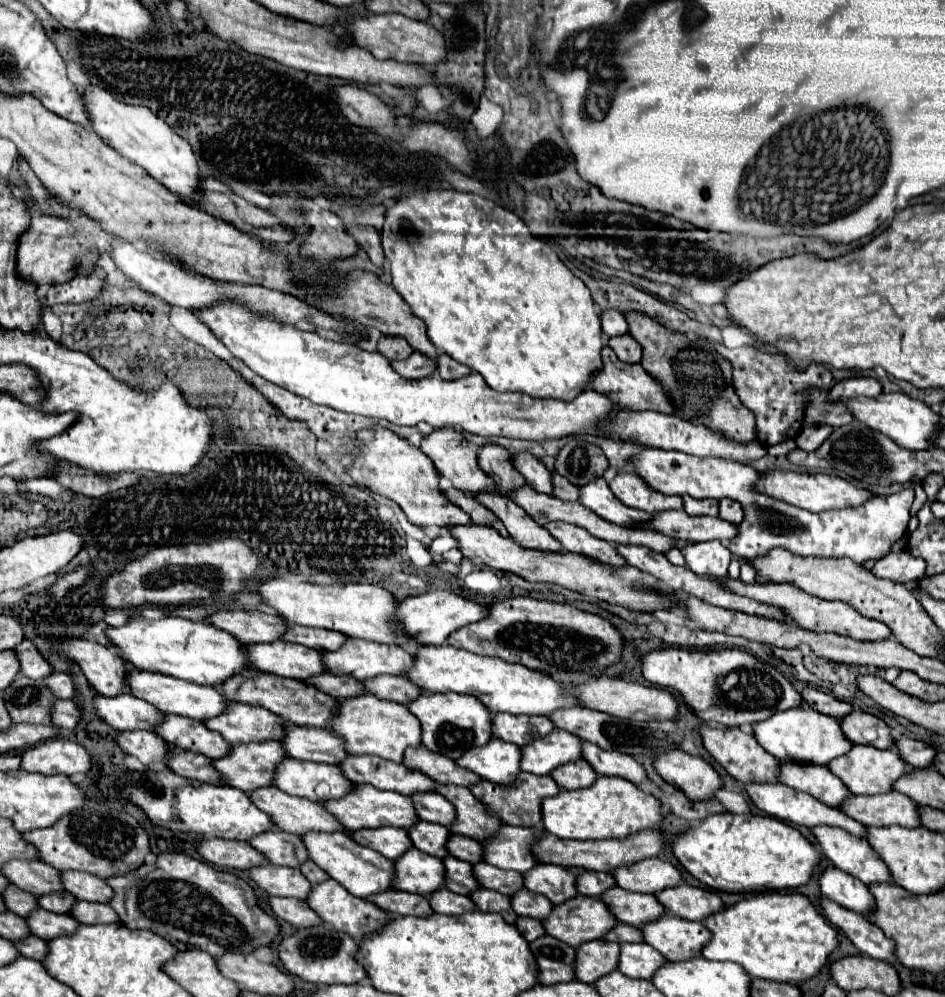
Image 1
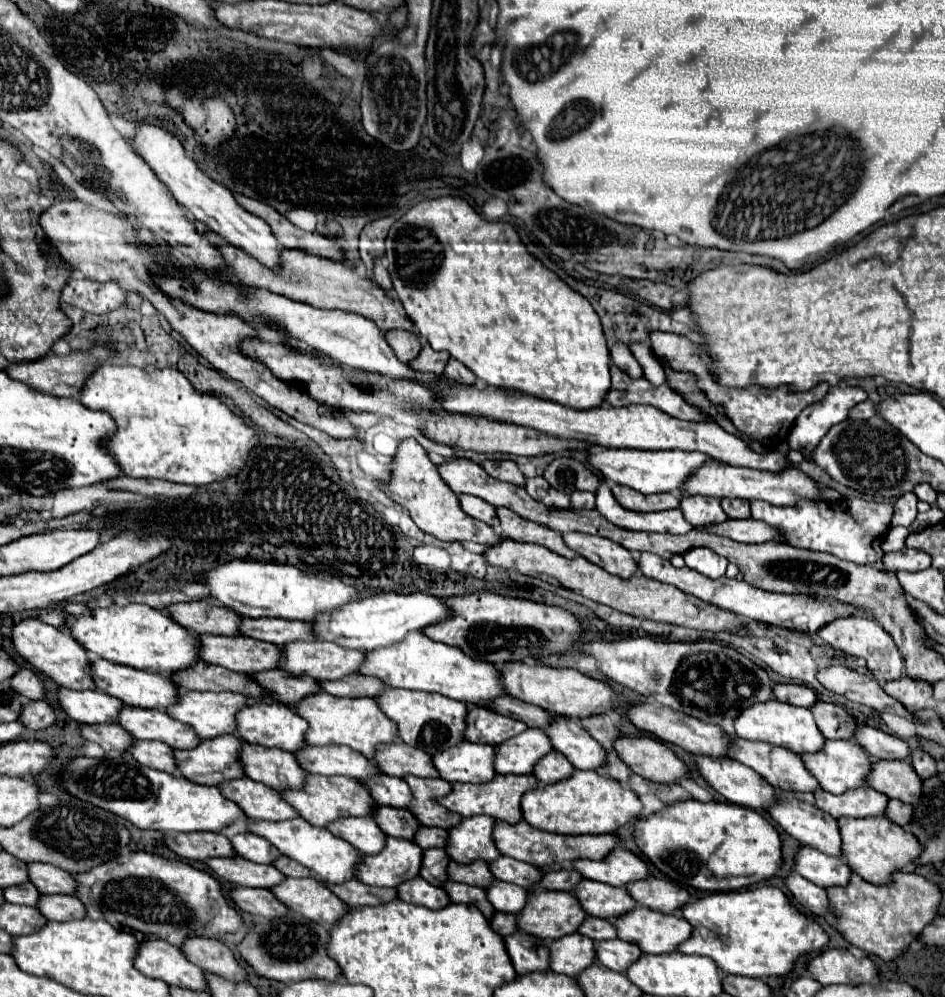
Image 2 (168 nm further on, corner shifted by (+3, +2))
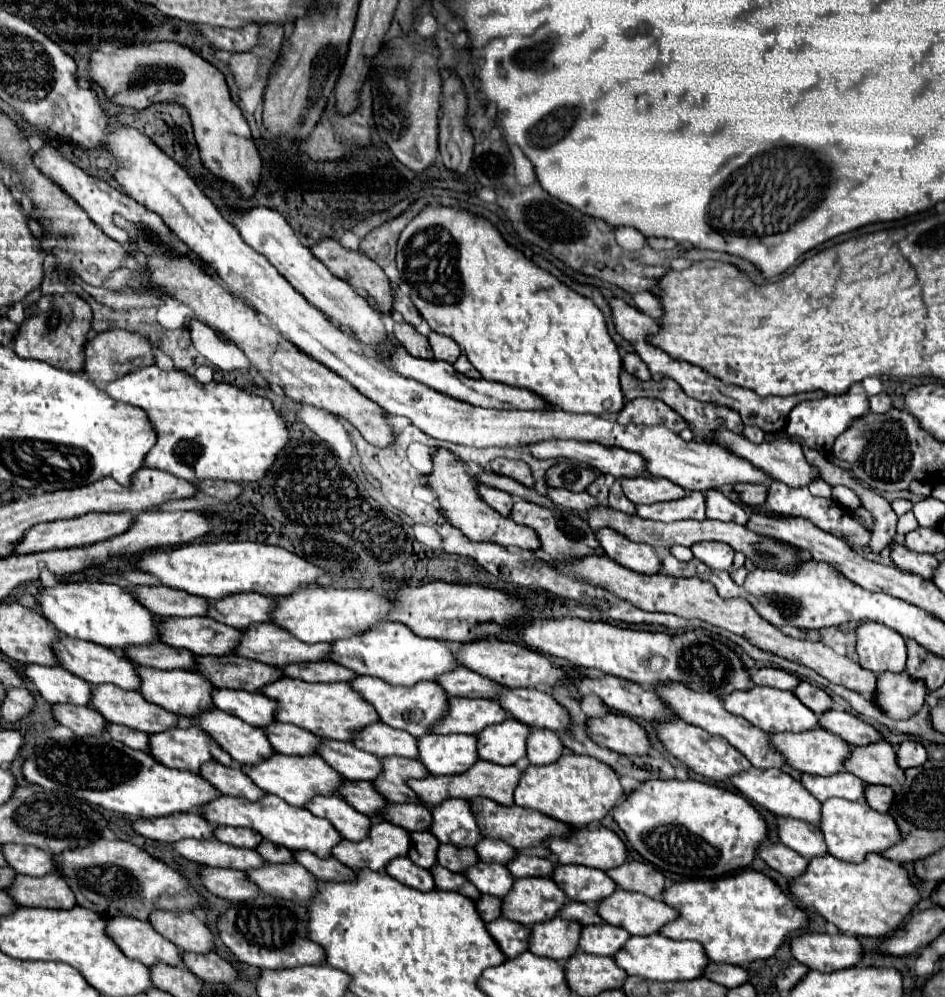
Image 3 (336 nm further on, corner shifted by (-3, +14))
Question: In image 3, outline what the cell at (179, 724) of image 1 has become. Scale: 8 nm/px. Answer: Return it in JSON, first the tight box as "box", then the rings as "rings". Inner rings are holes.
{"box":[91,685,177,733],"rings":[[[95,685],[91,705],[109,723],[139,729],[143,733],[159,733],[177,723],[177,715],[147,703],[139,691],[125,691],[115,685]]]}

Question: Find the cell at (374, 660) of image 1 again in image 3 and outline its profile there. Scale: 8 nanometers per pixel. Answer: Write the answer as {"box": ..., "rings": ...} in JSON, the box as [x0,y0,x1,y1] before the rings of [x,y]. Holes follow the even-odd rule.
{"box":[235,623,329,667],"rings":[[[269,623],[251,625],[241,633],[243,641],[239,641],[239,649],[235,649],[235,655],[261,661],[273,667],[283,667],[301,661],[323,661],[329,649],[327,643],[303,643],[291,637],[287,631],[277,629]]]}

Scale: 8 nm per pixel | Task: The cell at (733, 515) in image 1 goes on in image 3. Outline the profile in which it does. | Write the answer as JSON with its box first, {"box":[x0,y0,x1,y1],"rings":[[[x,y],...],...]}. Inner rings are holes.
{"box":[735,483,767,505],"rings":[[[739,483],[735,485],[735,493],[739,499],[747,505],[763,505],[767,499],[767,485],[757,485],[757,483]]]}

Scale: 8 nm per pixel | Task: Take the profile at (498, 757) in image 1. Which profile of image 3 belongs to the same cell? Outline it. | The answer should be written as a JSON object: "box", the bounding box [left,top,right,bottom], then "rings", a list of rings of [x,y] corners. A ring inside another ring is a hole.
{"box":[417,735,477,775],"rings":[[[427,735],[417,739],[419,761],[431,775],[457,775],[467,771],[477,757],[475,735]]]}

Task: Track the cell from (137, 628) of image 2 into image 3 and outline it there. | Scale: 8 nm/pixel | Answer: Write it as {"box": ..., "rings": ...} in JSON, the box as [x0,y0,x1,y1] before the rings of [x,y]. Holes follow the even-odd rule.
{"box":[35,583,159,649],"rings":[[[57,583],[55,587],[43,587],[35,595],[39,613],[63,635],[91,641],[97,645],[103,645],[107,649],[125,649],[127,645],[147,645],[151,641],[157,641],[157,623],[159,617],[151,615],[131,593],[121,589],[119,585],[107,585],[107,583]]]}

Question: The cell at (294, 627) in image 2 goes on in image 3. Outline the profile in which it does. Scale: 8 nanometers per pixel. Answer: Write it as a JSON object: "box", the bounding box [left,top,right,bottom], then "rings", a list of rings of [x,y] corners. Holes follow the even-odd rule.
{"box":[207,593,275,629],"rings":[[[239,593],[235,597],[209,601],[207,617],[235,629],[245,629],[253,623],[267,623],[273,607],[275,601],[271,597],[263,597],[259,593]]]}

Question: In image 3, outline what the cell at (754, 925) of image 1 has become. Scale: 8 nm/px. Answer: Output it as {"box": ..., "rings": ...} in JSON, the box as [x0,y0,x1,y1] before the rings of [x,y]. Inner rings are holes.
{"box":[659,871,809,967],"rings":[[[739,871],[739,873],[715,877],[715,879],[673,883],[663,891],[663,901],[669,907],[673,907],[679,913],[679,917],[675,921],[663,925],[659,929],[661,935],[665,935],[669,939],[679,939],[679,941],[683,941],[683,939],[699,941],[703,945],[709,961],[731,963],[731,965],[739,965],[739,967],[747,967],[749,963],[759,961],[759,959],[769,959],[771,955],[775,955],[781,941],[789,933],[803,929],[809,923],[807,915],[791,901],[791,897],[787,897],[773,879],[769,879],[767,875],[757,873],[757,871]]]}

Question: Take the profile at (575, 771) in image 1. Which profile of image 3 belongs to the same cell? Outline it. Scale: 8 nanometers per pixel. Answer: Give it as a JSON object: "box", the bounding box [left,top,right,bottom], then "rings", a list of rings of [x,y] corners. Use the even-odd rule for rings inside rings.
{"box":[527,729,563,765],"rings":[[[531,729],[527,739],[527,761],[531,765],[547,765],[561,757],[563,745],[557,737],[557,733],[551,733],[549,729]]]}

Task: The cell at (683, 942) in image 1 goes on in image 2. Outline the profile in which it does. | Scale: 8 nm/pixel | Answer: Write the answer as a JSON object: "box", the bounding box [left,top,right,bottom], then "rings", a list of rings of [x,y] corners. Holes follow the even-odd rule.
{"box":[615,907,693,953],"rings":[[[635,907],[615,921],[619,939],[635,943],[643,953],[669,953],[687,941],[693,927],[683,917],[663,915],[647,907]]]}

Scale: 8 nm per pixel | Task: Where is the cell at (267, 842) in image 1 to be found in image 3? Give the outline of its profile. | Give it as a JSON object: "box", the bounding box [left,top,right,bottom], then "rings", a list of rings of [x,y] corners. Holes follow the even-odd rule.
{"box":[215,827,261,849],"rings":[[[215,827],[215,839],[233,845],[233,847],[251,847],[255,849],[261,843],[261,835],[245,827]]]}

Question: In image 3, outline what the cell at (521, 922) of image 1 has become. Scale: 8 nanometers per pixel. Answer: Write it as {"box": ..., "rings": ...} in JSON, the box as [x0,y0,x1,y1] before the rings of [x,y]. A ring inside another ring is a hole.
{"box":[475,895,501,923],"rings":[[[481,895],[481,897],[475,901],[475,907],[477,907],[477,913],[481,915],[481,919],[483,919],[485,923],[501,917],[501,899],[499,899],[499,897]]]}

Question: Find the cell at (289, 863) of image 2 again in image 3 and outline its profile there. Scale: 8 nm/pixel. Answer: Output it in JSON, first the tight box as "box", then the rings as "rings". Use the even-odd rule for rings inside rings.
{"box":[257,839,293,863],"rings":[[[265,839],[257,845],[257,853],[263,857],[265,863],[291,863],[293,861],[293,855],[287,847],[273,845],[271,841],[265,841]]]}

